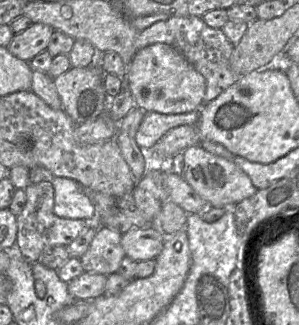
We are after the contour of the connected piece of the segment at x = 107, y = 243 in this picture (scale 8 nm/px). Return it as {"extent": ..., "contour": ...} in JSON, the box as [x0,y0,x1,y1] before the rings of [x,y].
{"extent":[80,226,125,276],"contour":[[[99,226],[88,250],[80,258],[84,271],[106,276],[117,272],[125,256],[121,237],[118,232]]]}

